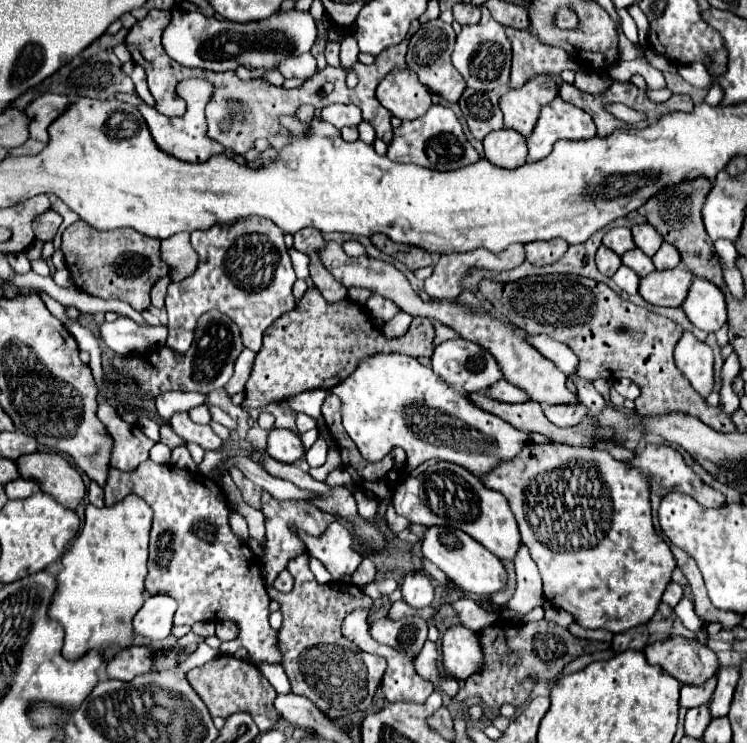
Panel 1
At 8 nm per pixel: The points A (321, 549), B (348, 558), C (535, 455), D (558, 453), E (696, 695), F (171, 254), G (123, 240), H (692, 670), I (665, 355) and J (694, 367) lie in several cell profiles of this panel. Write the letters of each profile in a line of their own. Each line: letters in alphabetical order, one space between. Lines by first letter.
A B
C D
E
F
G
H
I
J

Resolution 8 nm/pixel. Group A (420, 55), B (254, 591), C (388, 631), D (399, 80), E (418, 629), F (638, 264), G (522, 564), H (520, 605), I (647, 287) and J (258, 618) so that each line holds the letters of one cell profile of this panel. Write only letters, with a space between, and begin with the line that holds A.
A
B J
C E
D
F
G H
I

